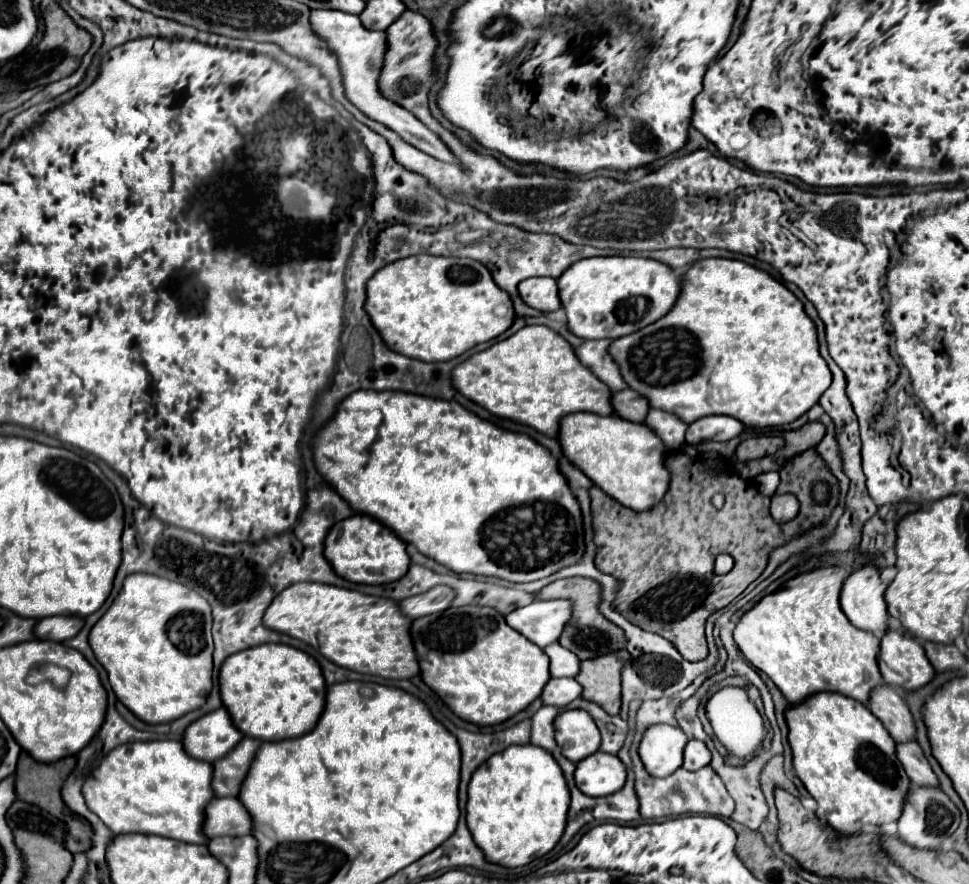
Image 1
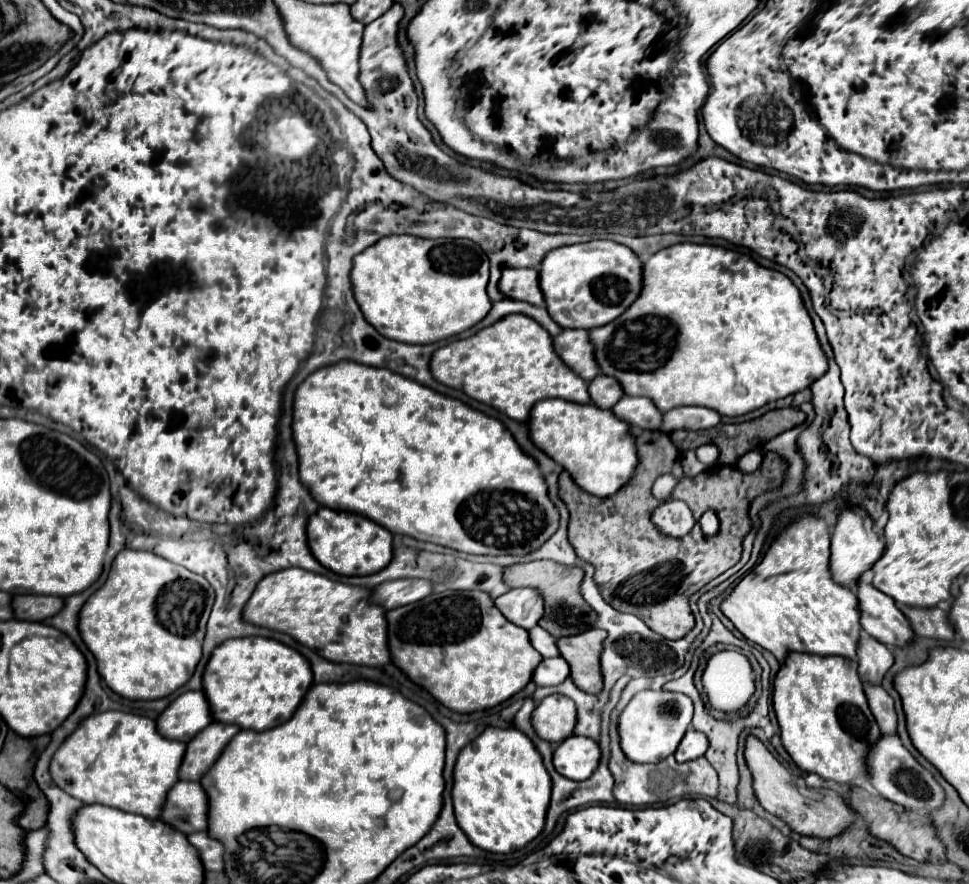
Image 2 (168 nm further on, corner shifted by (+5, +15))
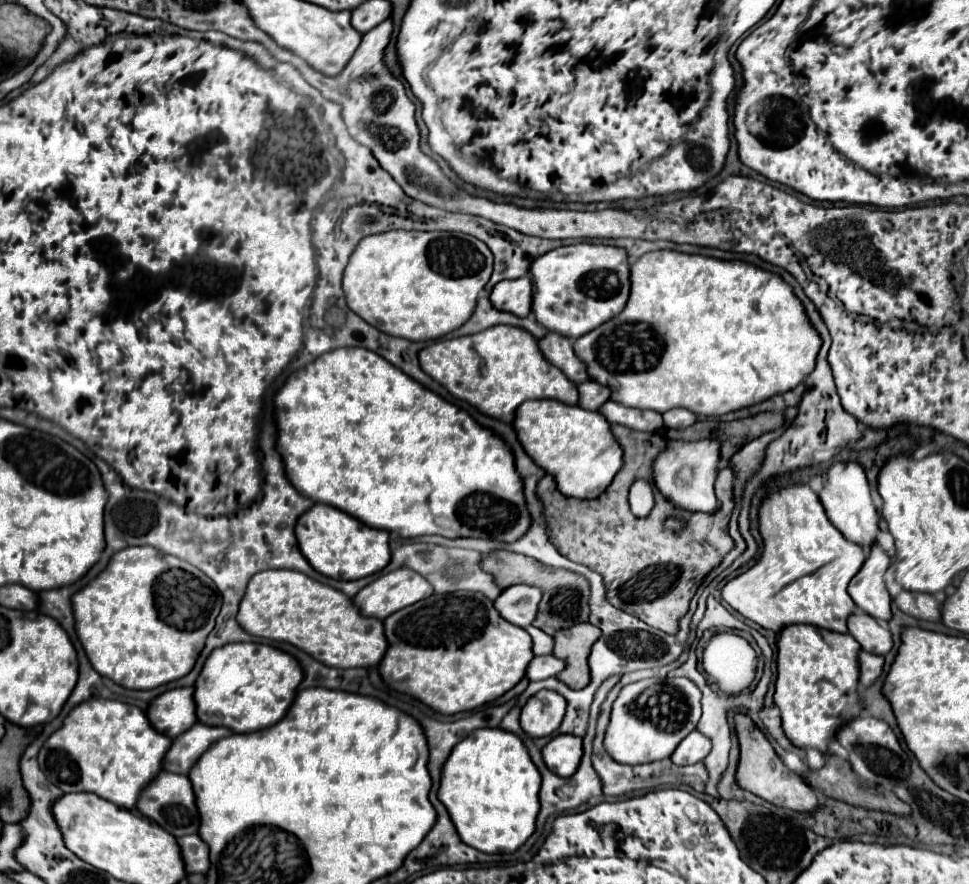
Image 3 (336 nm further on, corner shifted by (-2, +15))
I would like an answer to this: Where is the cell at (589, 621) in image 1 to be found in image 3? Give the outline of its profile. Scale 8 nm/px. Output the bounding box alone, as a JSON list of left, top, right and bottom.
[482,551,590,635]

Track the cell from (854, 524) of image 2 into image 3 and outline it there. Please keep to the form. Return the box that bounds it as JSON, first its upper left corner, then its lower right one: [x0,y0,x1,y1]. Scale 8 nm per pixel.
[820,463,880,551]

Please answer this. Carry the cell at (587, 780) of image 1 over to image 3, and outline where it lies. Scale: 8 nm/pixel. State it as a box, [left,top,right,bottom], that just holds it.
[544,735,582,777]

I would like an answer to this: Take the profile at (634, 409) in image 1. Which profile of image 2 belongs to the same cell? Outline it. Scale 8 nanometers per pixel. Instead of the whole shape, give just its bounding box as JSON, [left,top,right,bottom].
[589,375,623,409]

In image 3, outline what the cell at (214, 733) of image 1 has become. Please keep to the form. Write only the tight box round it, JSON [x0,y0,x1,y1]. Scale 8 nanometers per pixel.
[146,687,198,739]

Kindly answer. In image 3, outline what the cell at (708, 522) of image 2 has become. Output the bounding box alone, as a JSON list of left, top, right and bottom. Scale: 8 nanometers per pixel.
[654,439,726,513]

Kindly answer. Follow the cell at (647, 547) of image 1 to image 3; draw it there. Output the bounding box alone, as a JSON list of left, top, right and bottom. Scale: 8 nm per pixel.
[538,425,736,635]

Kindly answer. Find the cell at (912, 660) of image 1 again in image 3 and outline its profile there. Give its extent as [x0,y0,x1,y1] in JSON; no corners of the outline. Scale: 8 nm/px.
[850,545,892,621]

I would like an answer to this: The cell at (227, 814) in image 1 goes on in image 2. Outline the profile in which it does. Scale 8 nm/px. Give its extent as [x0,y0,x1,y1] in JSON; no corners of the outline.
[159,781,207,835]

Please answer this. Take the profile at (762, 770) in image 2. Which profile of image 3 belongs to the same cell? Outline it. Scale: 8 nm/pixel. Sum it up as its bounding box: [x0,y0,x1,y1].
[734,713,822,813]

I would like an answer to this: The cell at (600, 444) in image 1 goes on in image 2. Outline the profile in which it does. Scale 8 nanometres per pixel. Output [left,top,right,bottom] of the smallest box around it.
[527,401,637,497]

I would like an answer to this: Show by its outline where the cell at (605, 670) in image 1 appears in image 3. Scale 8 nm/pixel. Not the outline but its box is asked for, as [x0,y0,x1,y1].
[554,623,600,689]

